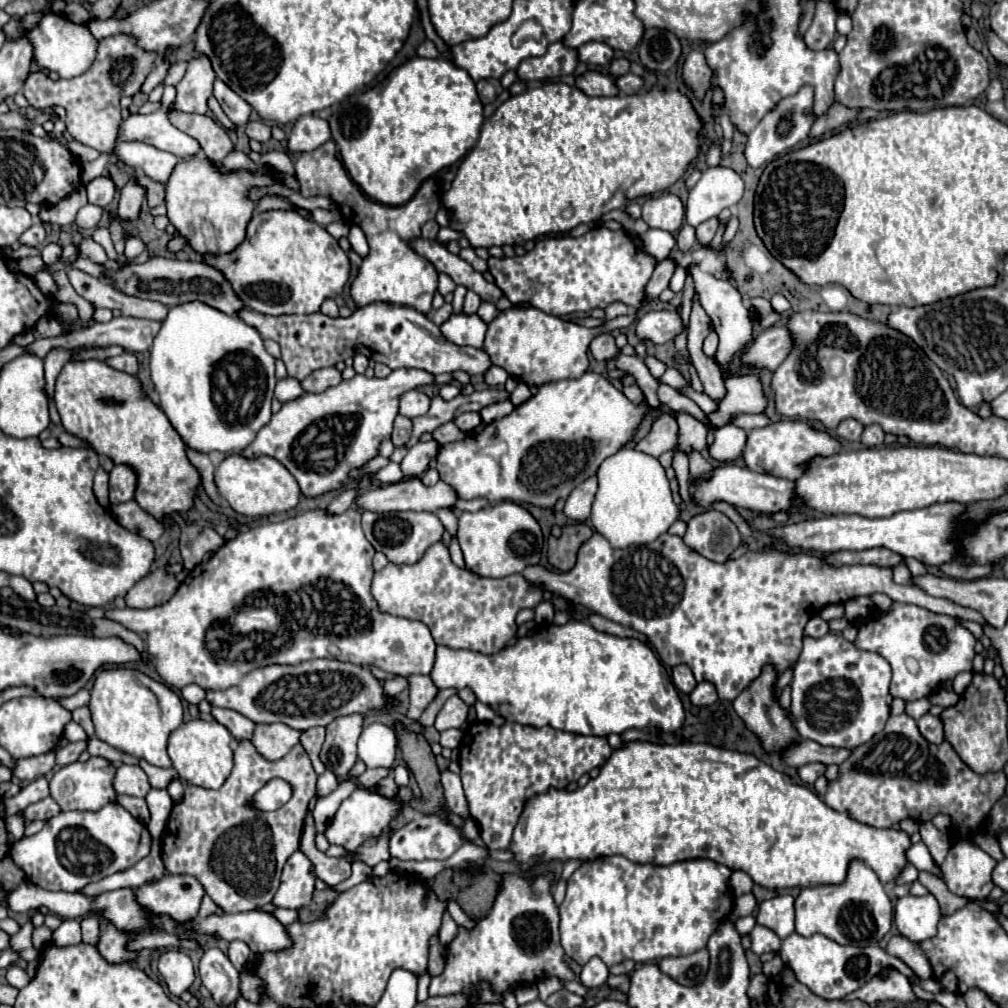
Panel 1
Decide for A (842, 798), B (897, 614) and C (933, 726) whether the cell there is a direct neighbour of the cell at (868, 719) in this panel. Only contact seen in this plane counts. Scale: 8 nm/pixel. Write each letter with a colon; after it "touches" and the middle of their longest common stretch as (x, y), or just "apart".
A: touches (874, 736)
B: touches (884, 659)
C: apart

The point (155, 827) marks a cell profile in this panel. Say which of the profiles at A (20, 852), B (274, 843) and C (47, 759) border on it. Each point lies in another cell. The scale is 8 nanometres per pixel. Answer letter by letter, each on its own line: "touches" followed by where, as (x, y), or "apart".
A: touches (149, 833)
B: touches (166, 822)
C: apart

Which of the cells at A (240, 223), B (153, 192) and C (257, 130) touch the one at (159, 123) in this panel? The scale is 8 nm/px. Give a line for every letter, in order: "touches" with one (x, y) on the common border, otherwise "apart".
A: touches (190, 155)
B: apart
C: apart

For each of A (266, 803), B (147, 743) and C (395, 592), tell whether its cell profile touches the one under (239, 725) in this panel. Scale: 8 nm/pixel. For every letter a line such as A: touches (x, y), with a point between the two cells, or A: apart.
A: apart
B: apart
C: apart

